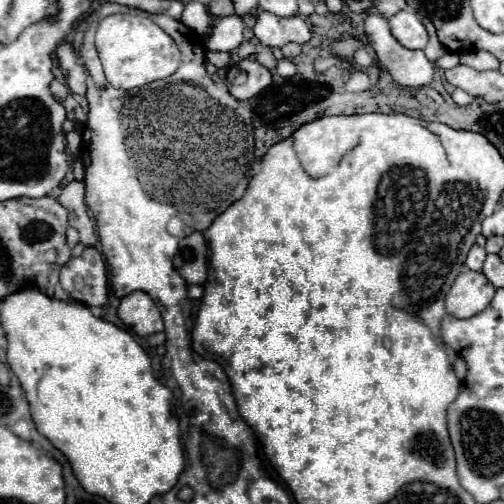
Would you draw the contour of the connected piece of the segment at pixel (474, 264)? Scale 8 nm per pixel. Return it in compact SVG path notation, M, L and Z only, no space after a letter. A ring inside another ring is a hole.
M472 245L470 253L468 253L468 259L466 259L466 267L472 269L472 271L480 271L484 259L486 259L486 251L484 251L484 247L480 247L480 245Z

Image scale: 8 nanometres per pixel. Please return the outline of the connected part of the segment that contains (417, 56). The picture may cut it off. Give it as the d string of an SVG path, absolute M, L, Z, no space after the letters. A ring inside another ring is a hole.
M368 13L364 21L366 37L376 51L378 63L402 87L422 87L434 77L434 65L426 59L424 51L410 51L402 47L390 33L388 21L378 13Z

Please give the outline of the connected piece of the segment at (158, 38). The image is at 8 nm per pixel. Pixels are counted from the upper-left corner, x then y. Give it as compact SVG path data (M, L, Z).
M128 13L108 15L98 23L95 47L100 55L106 79L116 89L134 89L152 83L156 79L166 79L178 69L180 63L180 49L168 33L164 33L148 17Z

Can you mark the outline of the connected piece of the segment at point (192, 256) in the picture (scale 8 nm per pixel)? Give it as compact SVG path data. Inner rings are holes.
M192 233L180 241L178 255L174 257L176 271L188 285L202 285L208 277L208 247L202 233Z

